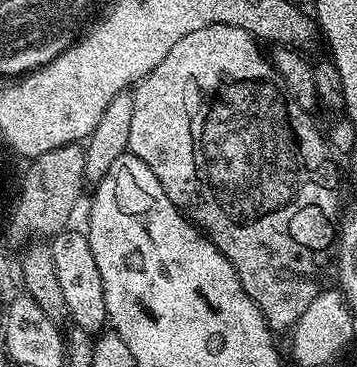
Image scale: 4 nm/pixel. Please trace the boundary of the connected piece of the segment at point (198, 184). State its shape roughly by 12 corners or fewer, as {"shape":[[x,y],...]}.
{"shape":[[206,23],[128,152],[270,330],[338,240],[331,145],[256,37]]}

